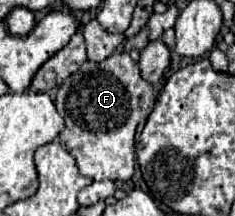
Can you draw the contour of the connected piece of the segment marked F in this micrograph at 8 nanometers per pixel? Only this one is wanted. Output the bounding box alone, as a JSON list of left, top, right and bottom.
[55,50,155,180]

